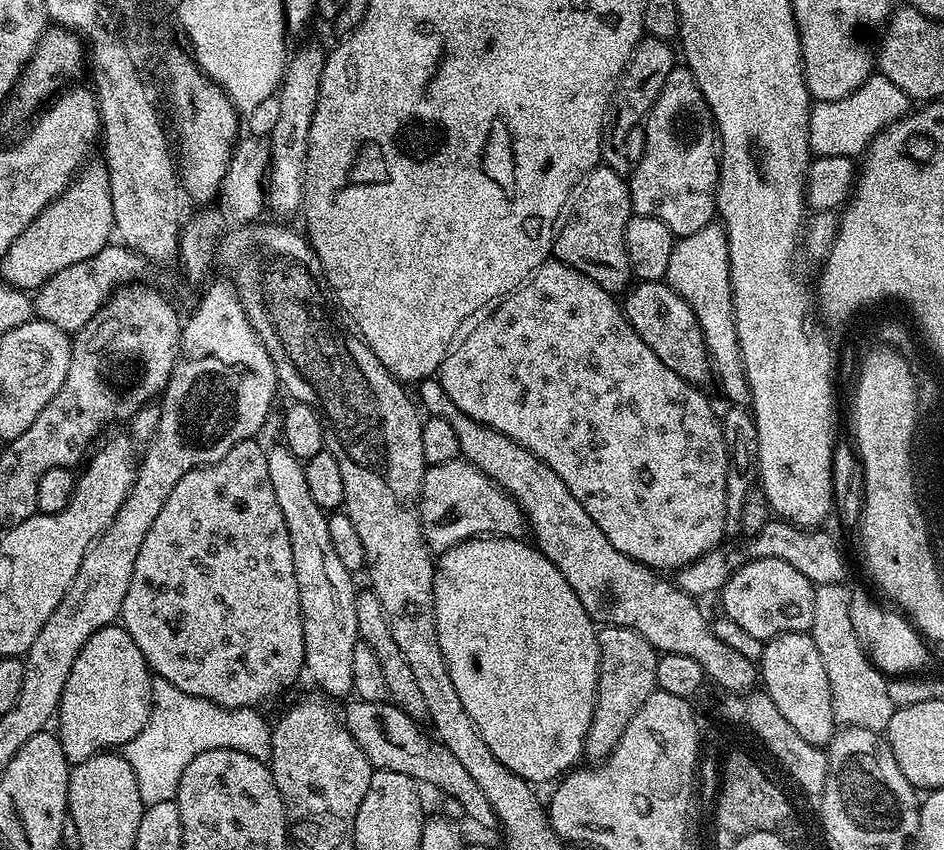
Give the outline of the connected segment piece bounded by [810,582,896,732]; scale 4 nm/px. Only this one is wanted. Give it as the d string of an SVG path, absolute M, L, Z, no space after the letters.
M844 582L815 585L810 635L826 667L837 725L882 732L887 729L896 707L888 696L887 677L874 667L858 628L852 622L850 602L853 589L846 585Z

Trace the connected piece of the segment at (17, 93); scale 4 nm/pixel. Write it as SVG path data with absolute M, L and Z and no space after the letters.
M59 26L49 27L40 39L40 44L20 72L12 94L3 105L4 116L8 120L24 120L35 117L63 89L71 85L86 68L86 44L74 32Z

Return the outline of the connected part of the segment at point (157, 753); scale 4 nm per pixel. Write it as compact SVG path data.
M153 679L149 720L145 728L122 747L122 755L130 762L134 778L138 778L142 802L147 806L175 800L182 770L186 770L198 754L206 754L206 750L242 750L242 754L250 754L250 758L271 761L273 725L267 724L260 714L254 708L223 708L204 698L194 698L194 694L178 690L178 686L170 682Z

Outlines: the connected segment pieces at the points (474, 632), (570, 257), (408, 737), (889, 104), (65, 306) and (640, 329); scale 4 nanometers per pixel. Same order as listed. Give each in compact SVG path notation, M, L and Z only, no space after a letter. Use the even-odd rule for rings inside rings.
M477 536L474 540L463 540L458 546L439 553L435 561L436 573L434 574L434 618L436 619L436 633L438 646L442 650L442 658L450 670L450 679L454 682L454 690L458 690L458 698L462 706L466 706L466 714L474 722L478 734L490 746L490 754L502 762L514 774L523 780L540 786L543 780L555 781L563 777L569 770L575 769L584 756L584 743L586 734L590 730L590 722L594 718L596 705L596 691L600 677L600 647L598 646L597 625L593 624L590 614L578 602L578 594L570 590L570 582L562 578L558 566L550 562L540 553L540 549L531 543L523 544L520 538L506 536Z
M607 166L593 168L584 177L575 193L571 212L572 217L559 225L552 241L551 255L563 264L570 265L574 270L586 274L586 278L598 282L602 290L613 294L623 293L634 280L624 241L628 220L634 215L628 180L613 168Z
M359 698L353 699L348 709L343 709L342 719L344 725L350 730L350 734L362 746L362 754L366 754L368 761L372 763L373 769L393 772L394 774L406 774L411 780L419 782L421 785L433 784L440 792L445 792L448 796L453 796L458 803L464 807L464 812L480 828L496 828L498 821L494 814L494 806L486 799L486 794L482 794L482 789L475 784L474 778L470 778L470 773L462 767L462 762L446 750L446 746L439 740L433 738L427 731L420 729L421 725L408 717L404 711L396 704L379 700L378 702L366 702Z
M879 74L868 77L854 94L838 98L834 102L817 100L813 103L810 114L810 146L816 156L851 156L859 157L867 152L869 144L882 129L908 115L910 101L906 93L898 90L890 78Z
M110 242L105 248L98 250L98 254L86 258L86 262L78 262L74 266L66 266L66 270L58 270L58 274L54 274L54 278L47 280L35 293L35 315L41 320L58 326L63 332L69 334L78 333L86 326L86 322L96 319L100 309L112 297L112 293L117 288L121 287L125 282L139 281L143 277L140 275L143 274L144 267L146 267L146 261L143 256L133 252L130 248L125 248L123 243Z
M645 280L635 283L623 295L622 307L635 333L646 342L646 346L654 350L660 362L690 384L704 386L708 380L711 381L711 361L697 316L693 308L665 281Z

